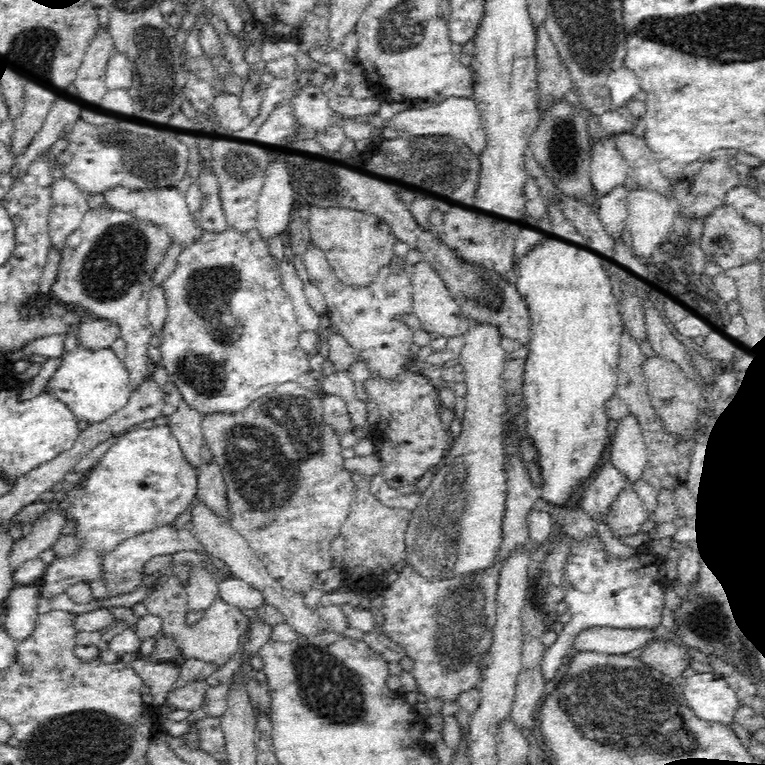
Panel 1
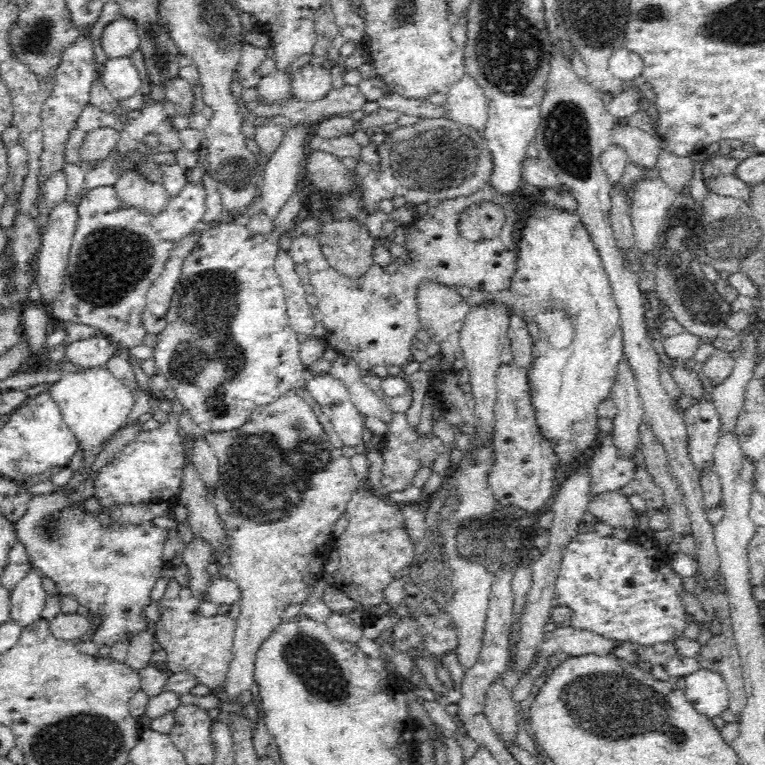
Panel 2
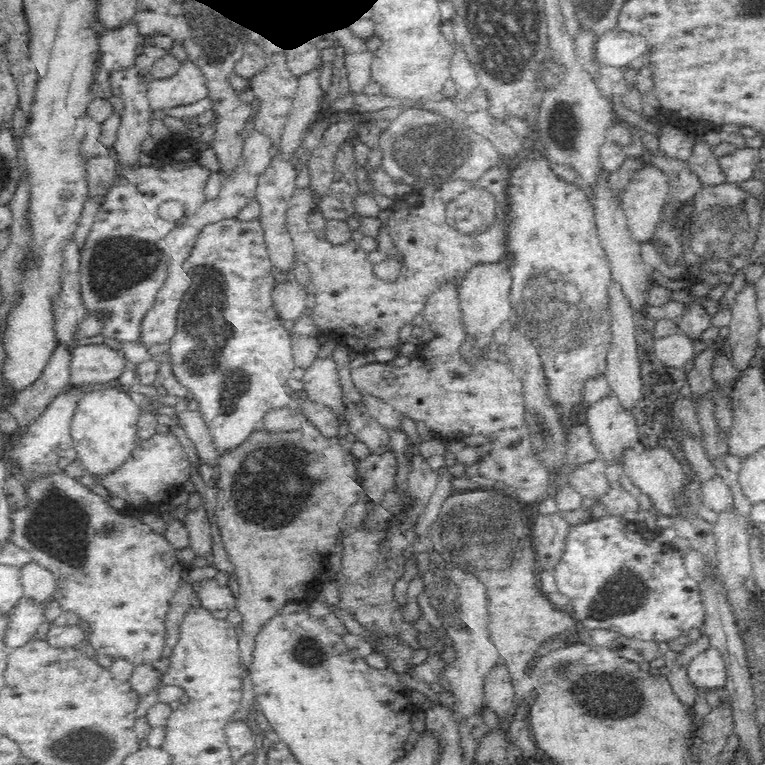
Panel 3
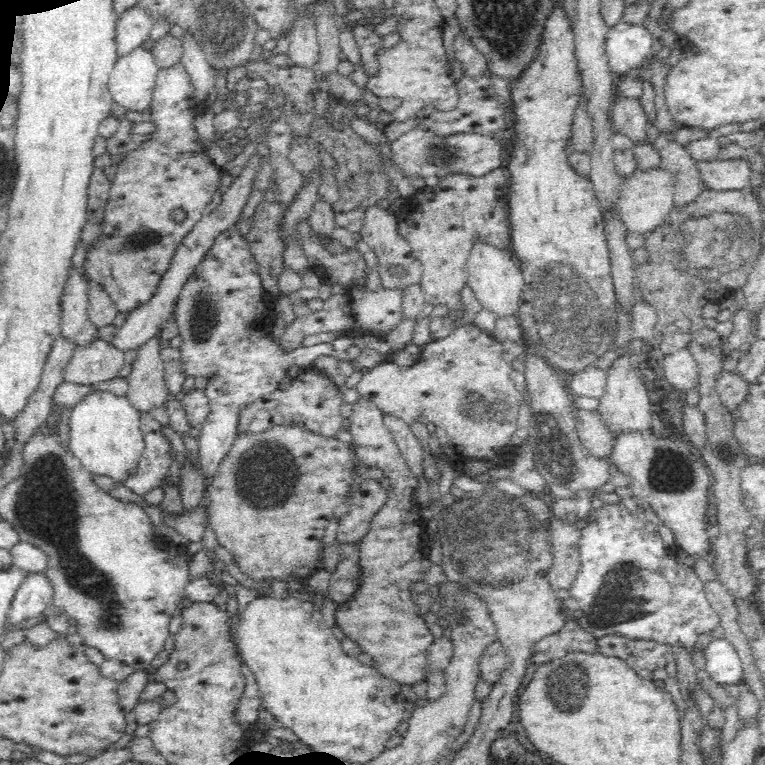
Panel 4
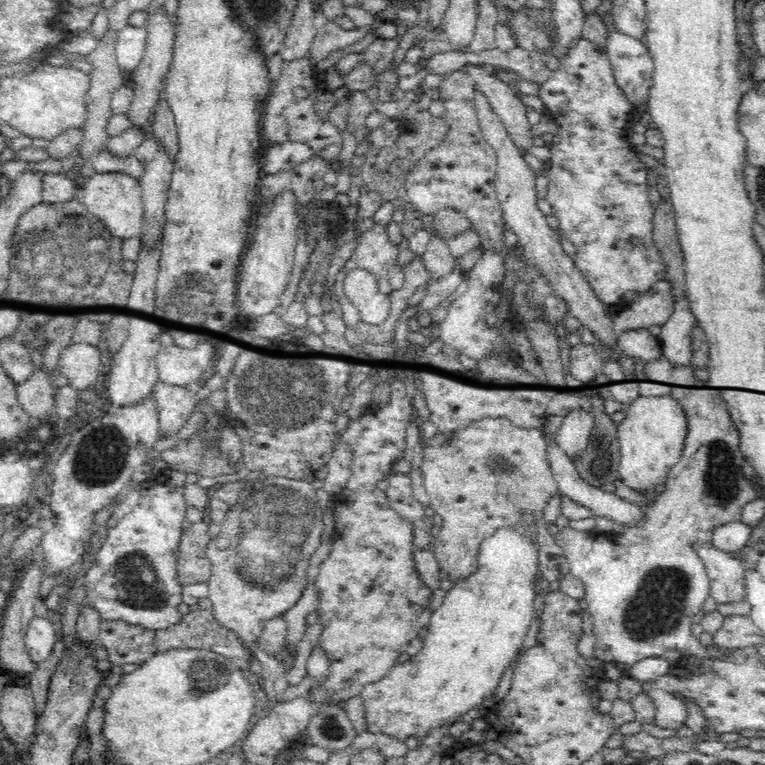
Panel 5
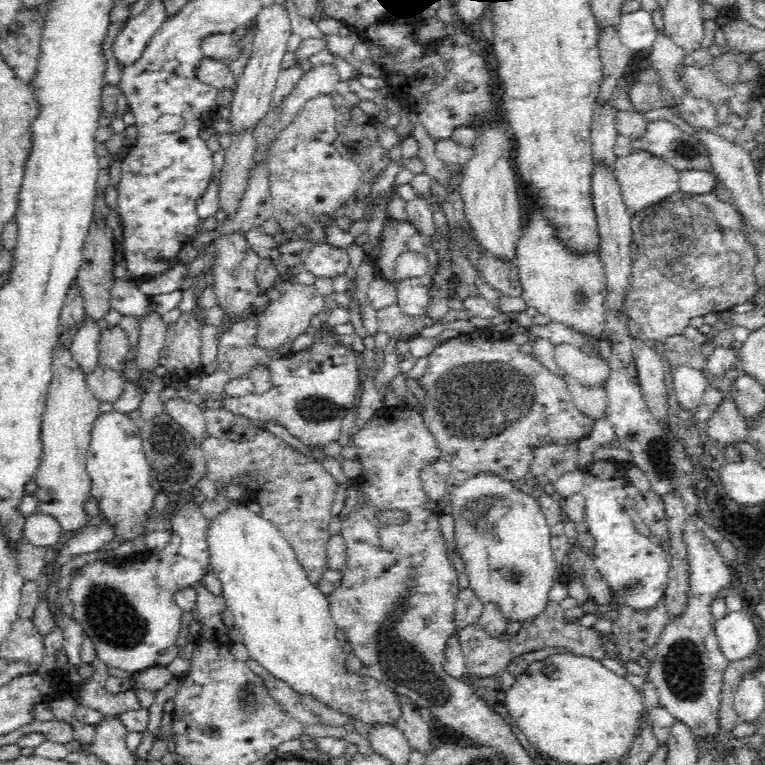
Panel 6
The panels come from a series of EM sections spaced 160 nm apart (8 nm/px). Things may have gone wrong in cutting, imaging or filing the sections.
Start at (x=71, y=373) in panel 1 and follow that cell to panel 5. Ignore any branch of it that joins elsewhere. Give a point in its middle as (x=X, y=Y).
(x=651, y=438)

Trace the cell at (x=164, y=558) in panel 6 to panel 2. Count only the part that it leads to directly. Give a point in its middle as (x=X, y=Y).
(x=112, y=574)

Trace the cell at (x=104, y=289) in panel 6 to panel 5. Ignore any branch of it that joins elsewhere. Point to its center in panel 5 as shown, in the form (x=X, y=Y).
(x=664, y=231)

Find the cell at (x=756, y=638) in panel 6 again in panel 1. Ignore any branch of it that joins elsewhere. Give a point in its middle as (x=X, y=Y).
(x=710, y=697)

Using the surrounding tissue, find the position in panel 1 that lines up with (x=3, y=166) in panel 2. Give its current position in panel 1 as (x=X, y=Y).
(x=8, y=154)

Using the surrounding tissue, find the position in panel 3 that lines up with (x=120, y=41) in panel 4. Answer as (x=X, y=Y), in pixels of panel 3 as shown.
(x=114, y=34)

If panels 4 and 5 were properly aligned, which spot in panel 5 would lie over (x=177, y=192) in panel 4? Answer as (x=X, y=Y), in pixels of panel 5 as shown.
(x=586, y=199)

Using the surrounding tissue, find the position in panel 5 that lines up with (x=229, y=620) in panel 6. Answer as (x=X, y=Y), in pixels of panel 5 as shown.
(x=536, y=612)

